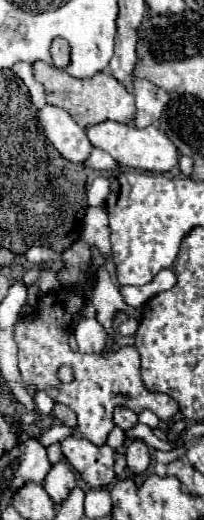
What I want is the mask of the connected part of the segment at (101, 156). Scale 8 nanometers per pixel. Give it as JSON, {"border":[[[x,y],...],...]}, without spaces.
{"border":[[[93,149],[93,153],[85,161],[85,165],[93,167],[93,169],[101,169],[101,171],[115,171],[115,169],[119,169],[119,163],[109,153],[105,153],[101,149]]]}

